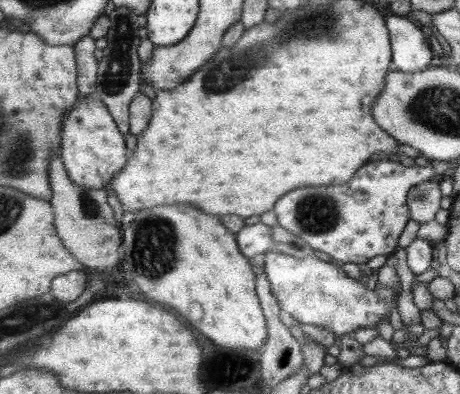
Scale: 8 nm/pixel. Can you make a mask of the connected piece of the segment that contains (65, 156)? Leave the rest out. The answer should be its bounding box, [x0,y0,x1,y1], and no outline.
[60,95,129,189]

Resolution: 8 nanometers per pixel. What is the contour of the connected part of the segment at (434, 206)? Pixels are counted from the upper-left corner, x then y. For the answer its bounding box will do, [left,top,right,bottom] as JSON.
[407,178,442,224]

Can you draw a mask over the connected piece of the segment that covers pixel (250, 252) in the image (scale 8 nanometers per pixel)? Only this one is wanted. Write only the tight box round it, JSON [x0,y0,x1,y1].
[235,221,275,260]

